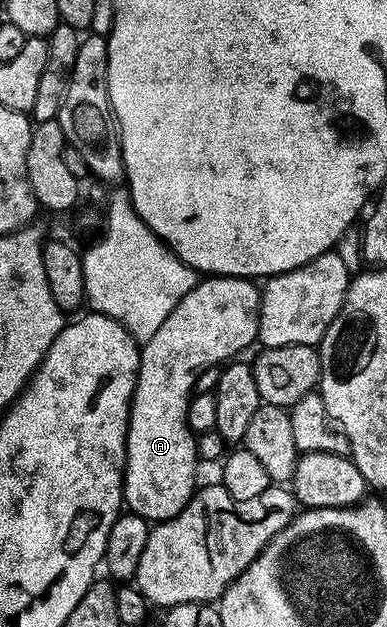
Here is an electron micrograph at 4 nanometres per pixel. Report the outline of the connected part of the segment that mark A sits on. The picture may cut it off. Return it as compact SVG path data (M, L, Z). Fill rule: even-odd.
M206 276L198 281L196 288L192 288L192 292L188 292L188 296L184 296L184 300L180 300L180 304L176 304L176 308L172 308L168 320L164 320L160 324L160 329L152 335L152 340L141 343L140 353L138 355L138 379L134 385L134 394L130 397L130 419L128 420L128 428L126 429L126 472L122 475L122 497L125 505L128 507L129 513L139 514L141 518L145 518L151 524L159 522L167 522L170 518L177 516L194 497L196 493L196 485L194 486L194 477L198 474L198 464L200 465L200 457L198 454L198 441L193 430L186 420L188 412L188 404L194 394L194 385L200 376L200 372L204 372L210 366L221 367L223 364L229 363L231 360L237 359L241 350L246 350L250 345L255 345L258 336L258 321L262 315L262 291L251 279L248 278L224 278L221 276Z

